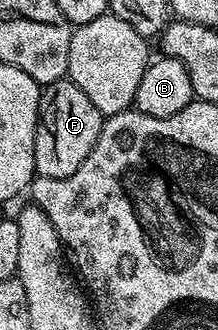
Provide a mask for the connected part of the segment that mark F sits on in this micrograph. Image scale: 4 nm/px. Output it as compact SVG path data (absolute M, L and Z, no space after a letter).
M65 77L47 84L40 97L40 121L36 124L36 140L34 141L34 165L39 177L65 179L90 157L90 149L100 136L105 116L94 109L90 97L78 89L72 80Z

